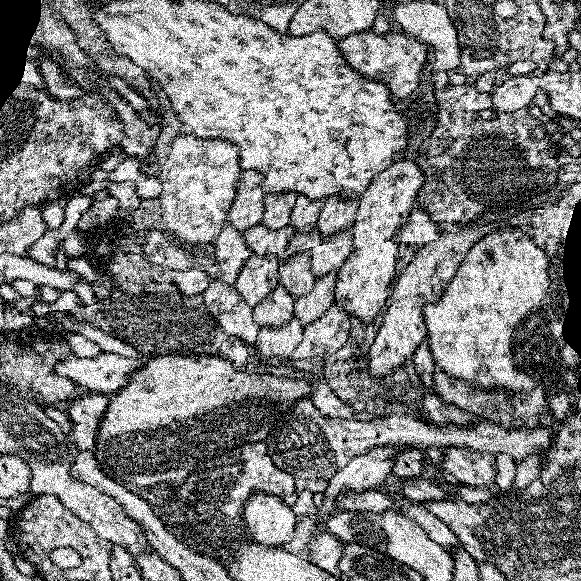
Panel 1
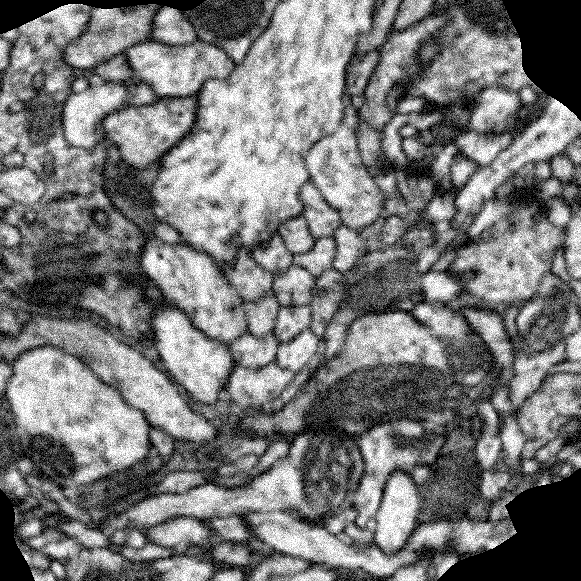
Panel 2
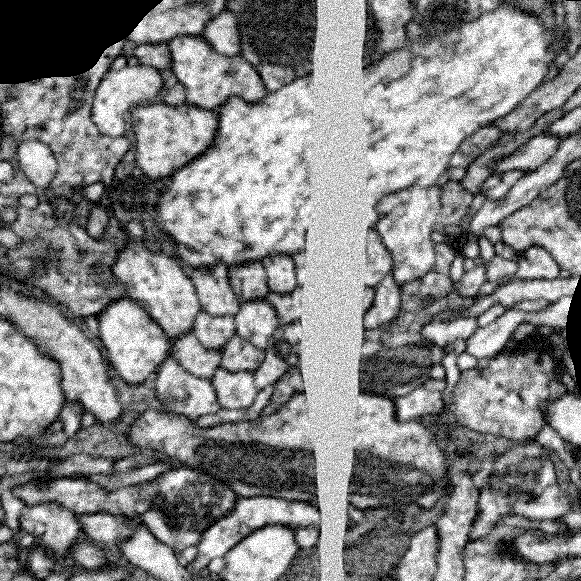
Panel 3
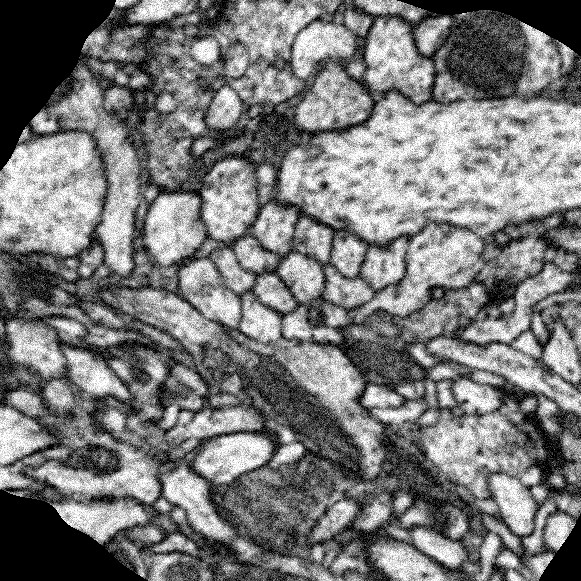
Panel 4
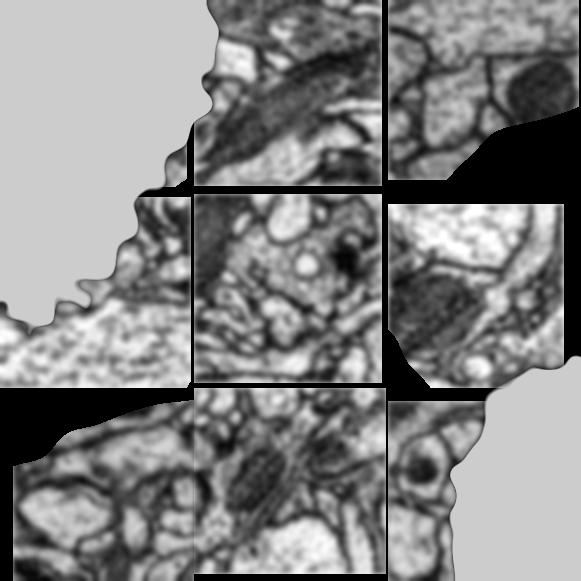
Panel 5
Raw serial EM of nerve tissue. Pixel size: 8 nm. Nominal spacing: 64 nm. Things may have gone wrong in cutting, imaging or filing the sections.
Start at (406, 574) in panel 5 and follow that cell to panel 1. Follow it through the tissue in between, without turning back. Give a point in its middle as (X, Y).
(364, 277)

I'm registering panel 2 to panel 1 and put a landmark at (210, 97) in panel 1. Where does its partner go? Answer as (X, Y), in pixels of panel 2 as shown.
(310, 99)

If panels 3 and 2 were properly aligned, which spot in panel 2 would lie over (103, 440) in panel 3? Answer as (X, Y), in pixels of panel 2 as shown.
(201, 450)

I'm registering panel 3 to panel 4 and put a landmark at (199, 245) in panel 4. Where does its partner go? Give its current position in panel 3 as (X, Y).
(163, 341)

